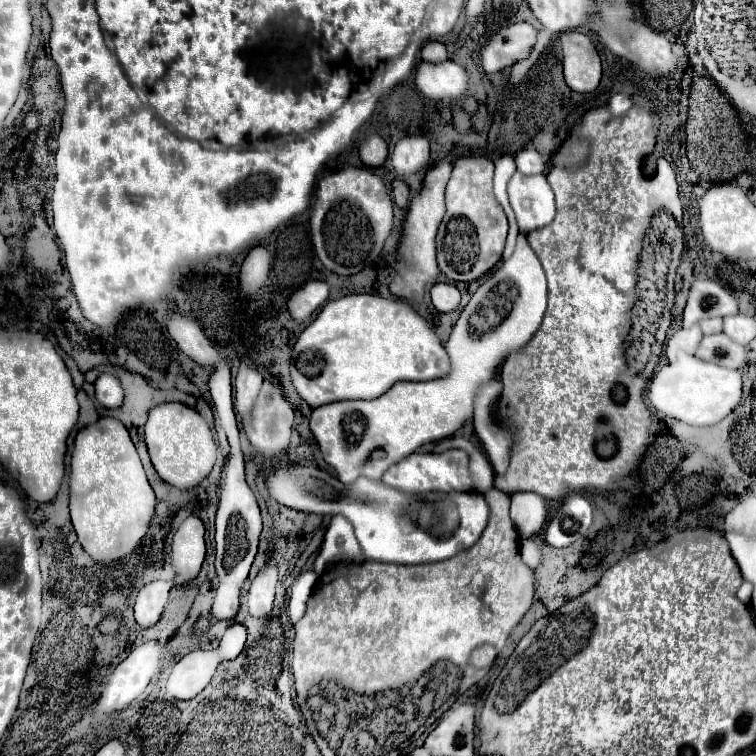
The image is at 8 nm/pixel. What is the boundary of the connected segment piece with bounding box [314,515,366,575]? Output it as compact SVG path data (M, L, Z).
M336 515L326 529L324 541L320 545L320 551L314 561L316 575L322 575L324 567L342 567L342 565L360 565L366 557L360 549L360 543L356 541L354 527L348 519Z

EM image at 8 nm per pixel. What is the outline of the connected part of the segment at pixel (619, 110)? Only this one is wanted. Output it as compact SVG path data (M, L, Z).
M616 93L616 95L612 95L612 99L608 101L608 107L610 107L612 115L618 117L618 115L624 115L626 109L632 107L632 99L630 99L628 95L624 95L624 93Z

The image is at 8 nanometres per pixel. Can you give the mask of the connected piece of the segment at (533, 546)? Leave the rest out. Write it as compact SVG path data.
M524 541L522 547L520 547L520 555L522 555L522 561L530 569L538 567L538 563L540 563L540 547L538 547L536 541Z

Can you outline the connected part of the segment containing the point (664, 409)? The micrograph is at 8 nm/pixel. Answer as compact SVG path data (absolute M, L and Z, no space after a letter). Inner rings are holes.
M680 353L674 363L658 367L646 391L648 401L660 415L674 417L694 427L716 425L718 421L722 421L740 403L740 395L742 395L740 371L706 363L688 353ZM692 421L710 421L710 423L692 423Z

